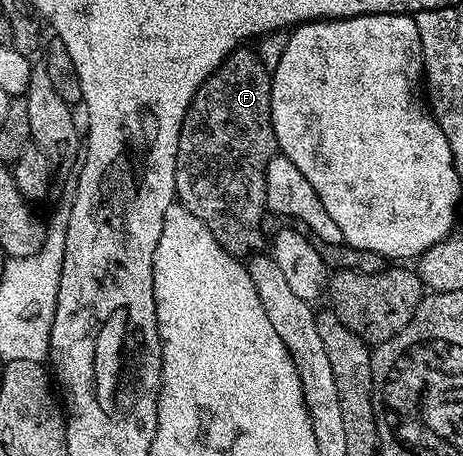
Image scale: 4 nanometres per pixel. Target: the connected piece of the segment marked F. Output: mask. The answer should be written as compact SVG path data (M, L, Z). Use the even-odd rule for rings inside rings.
M242 45L237 50L232 51L225 62L221 64L220 69L213 75L208 75L201 88L195 93L195 97L183 117L181 136L177 146L177 160L175 161L176 198L179 200L180 206L186 207L191 213L195 213L195 217L199 217L199 221L203 221L203 225L219 240L221 246L233 253L245 251L257 243L257 226L261 223L261 214L266 214L267 211L265 205L265 166L273 159L277 151L277 138L273 132L273 122L271 121L271 89L273 88L271 72L260 63L256 50L249 48L248 51L247 48L248 46Z

